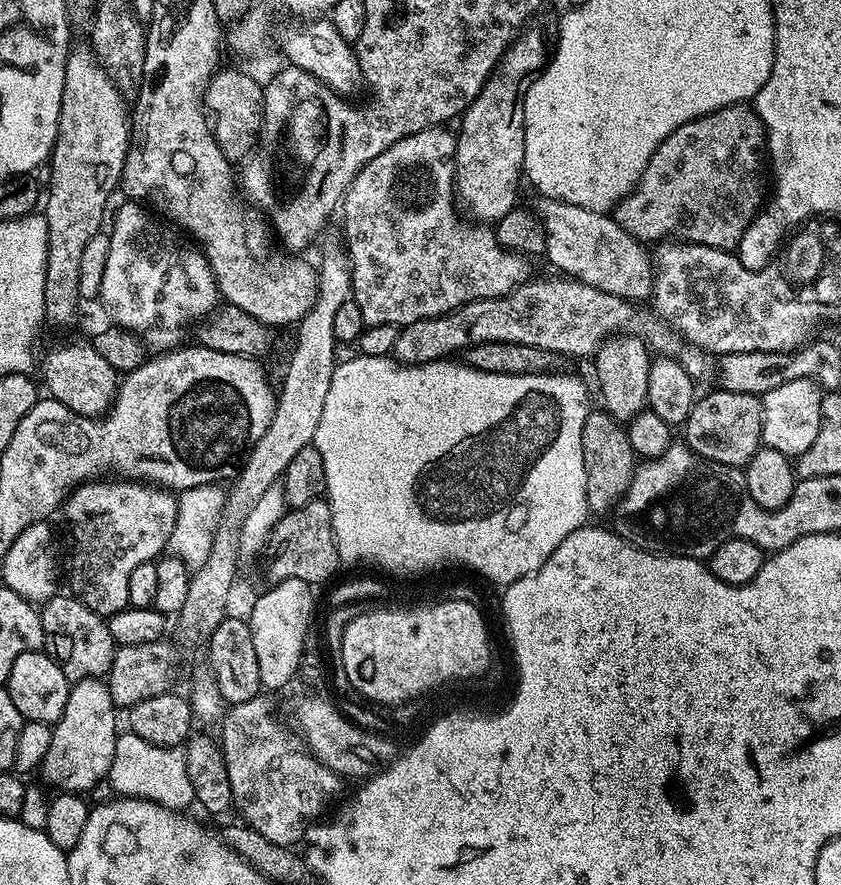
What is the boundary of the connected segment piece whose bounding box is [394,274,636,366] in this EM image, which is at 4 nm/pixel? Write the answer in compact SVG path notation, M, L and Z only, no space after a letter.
M552 274L549 280L532 280L533 278L525 279L524 283L517 284L507 296L495 296L489 300L475 300L469 304L464 304L460 308L456 308L452 312L447 312L441 316L435 316L434 318L422 318L418 322L413 324L405 324L400 328L400 337L396 343L394 349L395 359L399 360L402 364L414 364L417 366L432 366L440 360L443 356L448 356L451 352L456 354L461 353L464 349L474 346L478 342L518 342L519 344L525 344L526 346L534 346L535 348L541 348L544 352L549 354L555 354L557 352L560 356L588 356L588 358L595 357L596 351L603 347L608 340L613 336L623 333L628 330L632 324L632 319L635 318L636 312L631 303L622 299L620 296L614 294L606 294L606 290L598 290L598 286L590 286L586 282L581 280L573 280L570 276L563 274Z

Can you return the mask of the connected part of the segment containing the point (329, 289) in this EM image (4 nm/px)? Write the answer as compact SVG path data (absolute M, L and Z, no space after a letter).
M339 239L328 240L324 244L324 253L320 256L318 271L316 273L316 297L314 306L298 322L296 332L296 345L292 348L292 357L288 360L288 369L284 372L284 381L278 384L276 409L272 415L270 426L266 426L266 434L258 438L258 442L248 453L242 467L237 471L230 487L224 497L224 506L220 509L220 519L216 521L216 533L212 535L210 554L206 562L199 565L192 572L190 582L190 594L186 594L186 606L178 613L179 619L184 619L184 624L194 631L200 632L205 628L212 631L223 622L228 608L228 591L236 580L236 563L240 560L240 539L244 536L244 523L248 515L256 508L256 499L264 496L272 488L272 483L279 481L284 474L284 467L298 454L298 450L309 447L316 439L318 422L322 422L322 406L326 406L326 393L330 390L330 378L334 374L338 363L336 348L338 342L334 338L334 317L338 315L338 309L342 302L352 299L352 264L348 261L347 247Z

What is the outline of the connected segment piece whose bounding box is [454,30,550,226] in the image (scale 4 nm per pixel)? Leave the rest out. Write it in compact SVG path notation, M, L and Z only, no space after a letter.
M521 31L512 41L511 48L504 53L492 79L484 83L478 98L463 112L459 121L460 132L456 136L454 157L454 196L459 207L464 207L473 216L473 221L488 226L495 225L497 220L517 207L516 187L520 180L522 184L524 170L522 97L550 59L550 48L544 45L543 34L528 31Z

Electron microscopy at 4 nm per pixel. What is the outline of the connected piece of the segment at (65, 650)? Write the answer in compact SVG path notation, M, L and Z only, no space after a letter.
M71 594L51 596L43 601L39 613L44 635L43 651L58 662L62 674L66 674L70 682L107 677L118 645L112 641L105 617L91 612Z

